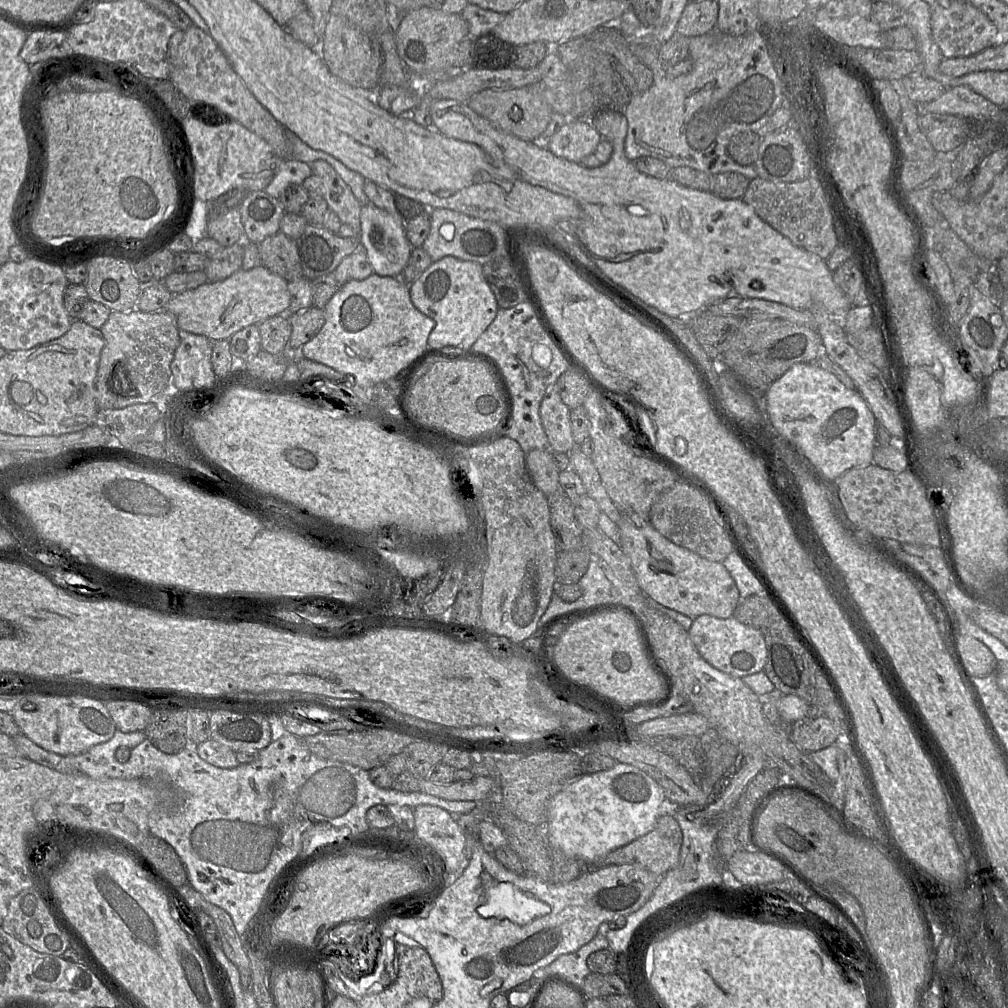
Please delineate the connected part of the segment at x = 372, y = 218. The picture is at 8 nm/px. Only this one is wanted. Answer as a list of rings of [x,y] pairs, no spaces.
[[[368,203],[361,206],[360,228],[359,247],[365,250],[374,270],[373,274],[400,278],[413,249],[406,237],[405,220],[400,213],[392,215],[372,203]]]

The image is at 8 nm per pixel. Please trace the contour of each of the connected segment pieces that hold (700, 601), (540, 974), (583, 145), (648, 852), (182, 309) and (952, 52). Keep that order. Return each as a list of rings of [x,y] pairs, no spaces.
[[[622,514],[617,523],[620,547],[631,561],[642,591],[661,605],[690,617],[708,614],[717,618],[733,616],[740,602],[736,583],[722,562],[708,560],[678,546],[660,534],[648,517]]]
[[[599,931],[594,938],[577,951],[558,956],[547,966],[533,972],[531,977],[542,978],[540,982],[549,979],[559,980],[579,989],[590,971],[587,957],[595,951],[609,948],[605,931]]]
[[[568,120],[566,124],[550,138],[548,149],[559,158],[580,163],[584,157],[595,152],[601,138],[600,133],[590,121]]]
[[[660,814],[654,828],[647,834],[619,847],[594,863],[592,869],[600,869],[611,865],[639,863],[656,876],[663,876],[678,864],[683,842],[683,833],[678,821],[669,814]]]
[[[263,265],[250,270],[239,269],[228,278],[207,282],[197,288],[173,294],[164,309],[173,313],[179,330],[203,335],[212,342],[228,340],[233,334],[249,325],[289,312],[288,281]]]
[[[952,1],[949,6],[937,6],[931,12],[931,28],[935,43],[944,58],[968,57],[995,43],[997,28],[978,8],[963,1]]]

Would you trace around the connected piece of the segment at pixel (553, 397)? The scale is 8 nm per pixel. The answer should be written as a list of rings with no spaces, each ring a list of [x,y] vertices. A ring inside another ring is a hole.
[[[550,384],[540,405],[540,417],[553,452],[570,453],[575,444],[570,420],[571,408],[561,399],[557,384]]]

